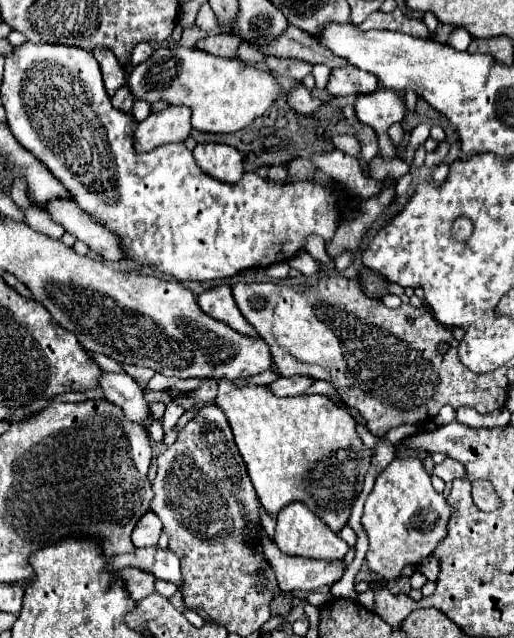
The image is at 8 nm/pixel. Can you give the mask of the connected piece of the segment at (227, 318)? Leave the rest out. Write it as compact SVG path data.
M217 285L201 295L197 295L197 303L201 311L205 311L209 317L227 323L235 331L247 331L247 335L255 335L253 327L243 319L239 309L235 307L231 287L229 285Z

